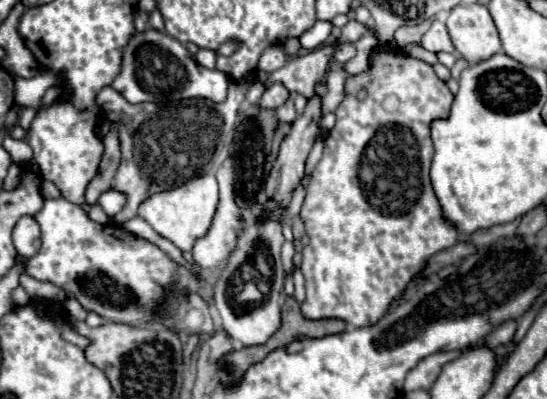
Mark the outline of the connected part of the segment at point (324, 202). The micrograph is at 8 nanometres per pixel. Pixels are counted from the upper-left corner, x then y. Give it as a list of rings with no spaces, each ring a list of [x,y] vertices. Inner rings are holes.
[[[400,49],[390,51],[390,53],[386,53],[386,51],[374,53],[370,59],[368,71],[364,71],[356,77],[350,77],[346,81],[346,97],[340,103],[340,107],[336,109],[336,125],[326,135],[322,159],[316,165],[316,169],[312,171],[308,195],[306,195],[302,211],[300,211],[300,217],[302,217],[304,227],[306,227],[306,235],[310,237],[310,243],[302,249],[302,265],[300,265],[300,271],[306,279],[306,299],[302,303],[302,315],[306,319],[312,319],[312,321],[340,319],[340,321],[352,323],[354,327],[370,327],[372,323],[378,323],[392,309],[394,301],[406,299],[406,291],[408,291],[412,279],[424,279],[422,271],[424,271],[428,259],[432,255],[452,247],[458,241],[456,227],[452,227],[452,223],[444,223],[444,215],[440,215],[440,203],[436,203],[436,195],[432,195],[432,183],[428,179],[428,167],[430,167],[430,159],[434,153],[432,139],[430,139],[430,125],[436,119],[448,119],[452,99],[454,99],[454,95],[450,93],[446,83],[436,77],[432,65],[418,61],[418,59],[412,59],[412,57],[404,55]],[[360,89],[366,91],[364,99],[358,97]]]

